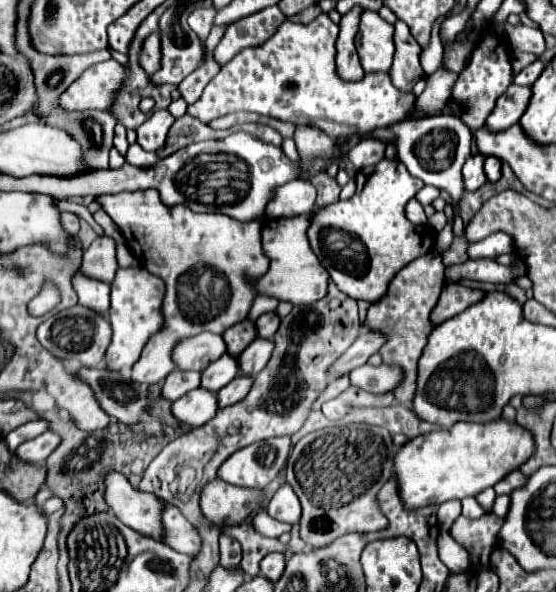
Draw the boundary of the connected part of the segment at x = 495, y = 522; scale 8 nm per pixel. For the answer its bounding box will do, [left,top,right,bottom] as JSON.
[451,512,503,574]

